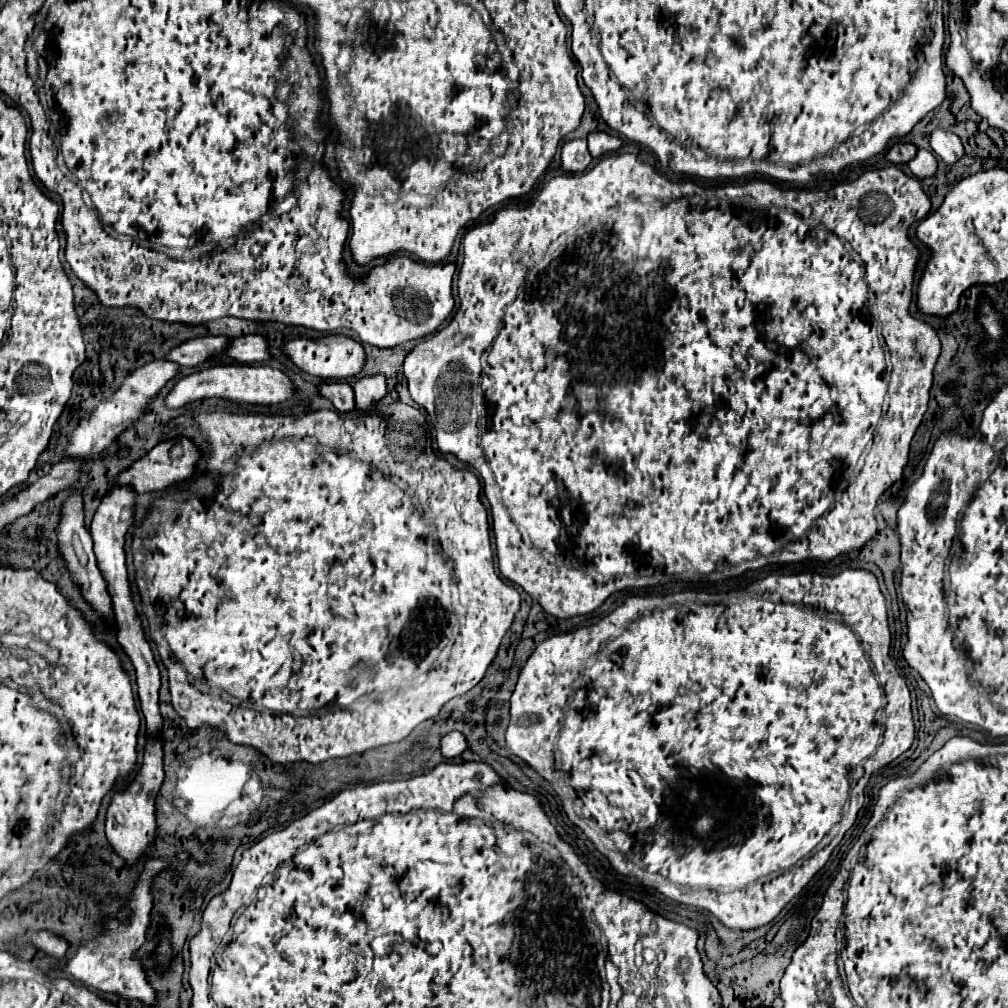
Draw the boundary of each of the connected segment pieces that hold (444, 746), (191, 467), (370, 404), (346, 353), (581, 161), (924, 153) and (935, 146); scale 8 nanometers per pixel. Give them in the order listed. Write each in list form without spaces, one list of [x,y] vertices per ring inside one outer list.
[[[451,731],[451,733],[447,733],[447,735],[441,739],[441,753],[443,753],[447,759],[461,755],[465,749],[469,749],[469,743],[467,743],[467,739],[463,737],[463,733],[459,733],[459,731]]]
[[[175,437],[175,439],[165,439],[157,447],[153,447],[143,459],[135,461],[127,471],[115,477],[117,483],[131,485],[137,493],[151,493],[151,491],[163,491],[175,483],[187,481],[195,473],[195,465],[201,459],[199,447],[191,445],[191,439],[187,437]]]
[[[385,375],[361,377],[359,381],[353,383],[353,391],[355,391],[357,409],[369,411],[369,409],[375,407],[375,403],[385,399],[385,395],[387,395],[387,379],[385,379]]]
[[[325,335],[325,337],[317,337],[317,339],[307,339],[307,337],[299,337],[293,341],[285,341],[283,345],[285,355],[289,355],[293,359],[293,363],[315,377],[323,377],[323,379],[349,379],[349,377],[357,377],[367,361],[365,349],[361,343],[353,341],[347,335]]]
[[[585,139],[567,141],[561,149],[561,167],[569,173],[581,173],[589,167],[593,157],[589,155]]]
[[[919,149],[917,155],[911,159],[909,163],[909,169],[915,177],[923,179],[923,177],[933,177],[935,171],[937,171],[937,159],[931,151],[927,149]]]
[[[933,131],[931,133],[931,149],[941,157],[945,165],[955,165],[963,157],[963,145],[957,135],[949,131]]]

